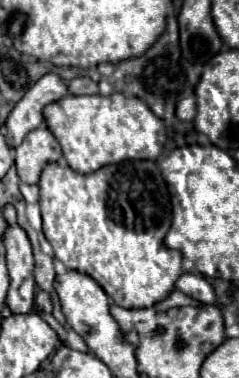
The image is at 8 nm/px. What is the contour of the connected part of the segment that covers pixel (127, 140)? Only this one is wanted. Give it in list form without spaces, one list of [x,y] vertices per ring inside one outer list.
[[[114,92],[112,96],[64,96],[44,108],[44,120],[50,132],[56,136],[56,140],[62,146],[64,158],[68,166],[78,174],[90,174],[106,164],[116,164],[124,160],[156,160],[156,156],[162,152],[166,142],[166,126],[162,118],[158,118],[142,100],[136,96],[124,96],[120,92]]]

